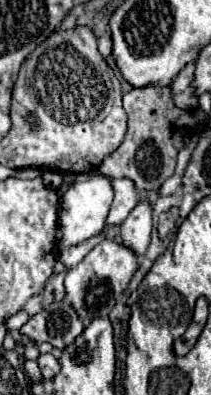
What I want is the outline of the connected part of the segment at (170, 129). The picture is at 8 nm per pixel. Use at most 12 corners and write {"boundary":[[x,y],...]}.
{"boundary":[[168,86],[124,94],[126,138],[98,170],[158,190],[174,174],[180,122]]}

